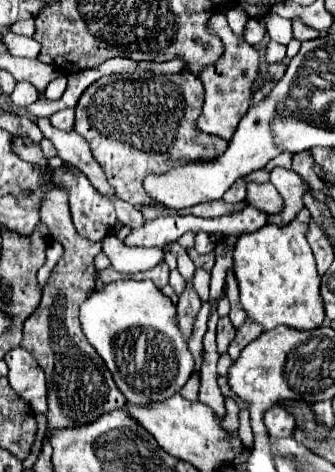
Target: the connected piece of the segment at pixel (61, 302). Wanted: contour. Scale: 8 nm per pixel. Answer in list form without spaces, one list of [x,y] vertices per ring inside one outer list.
[[[51,192],[51,196],[43,200],[41,222],[49,228],[52,239],[63,244],[65,254],[51,272],[51,280],[43,288],[39,308],[25,320],[21,346],[25,350],[29,346],[31,354],[47,374],[49,428],[79,428],[95,422],[111,410],[119,410],[125,406],[125,396],[115,386],[111,372],[107,370],[101,356],[87,342],[79,322],[79,306],[95,288],[93,258],[101,252],[101,244],[91,244],[75,232],[67,208],[67,196],[63,196],[63,192]]]

